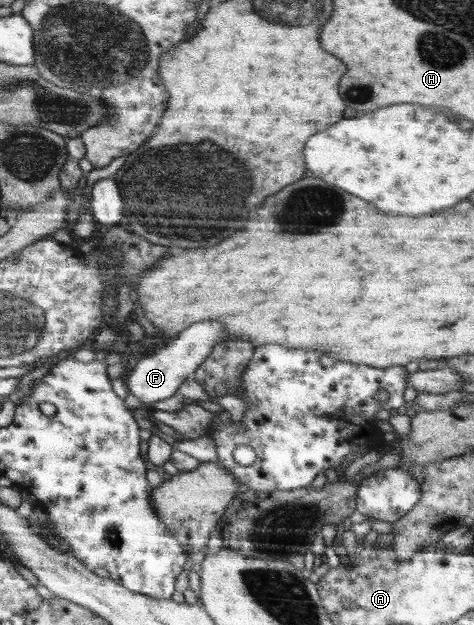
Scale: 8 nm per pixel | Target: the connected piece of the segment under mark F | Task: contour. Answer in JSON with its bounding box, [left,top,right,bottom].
[124,323,223,406]

